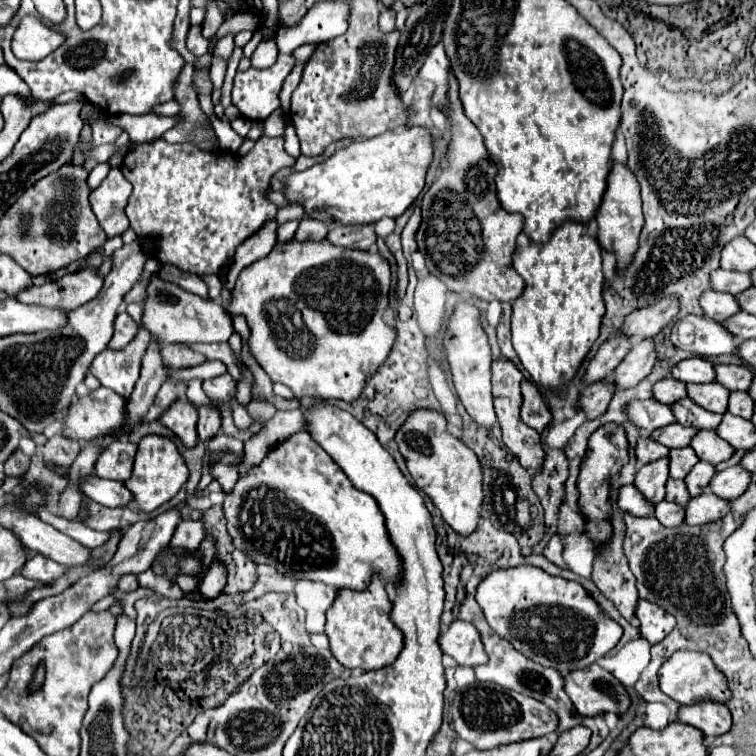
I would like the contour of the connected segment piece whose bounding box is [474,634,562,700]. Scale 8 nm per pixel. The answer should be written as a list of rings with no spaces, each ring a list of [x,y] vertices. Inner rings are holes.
[[[490,634],[490,636],[482,636],[482,644],[484,644],[484,650],[488,654],[488,662],[474,668],[478,680],[496,682],[502,688],[524,692],[524,694],[528,694],[528,696],[532,696],[536,700],[540,700],[542,696],[556,698],[558,692],[562,690],[562,676],[554,668],[544,668],[544,666],[536,664],[534,660],[522,656],[520,652],[516,652],[512,648],[512,644],[508,644],[508,640],[500,638],[496,634]]]

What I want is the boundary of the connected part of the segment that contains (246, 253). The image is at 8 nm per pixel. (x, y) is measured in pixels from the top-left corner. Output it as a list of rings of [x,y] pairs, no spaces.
[[[268,220],[268,224],[264,224],[264,228],[260,228],[260,232],[254,232],[248,240],[244,240],[244,244],[240,244],[240,248],[236,248],[236,256],[232,258],[230,268],[220,276],[222,286],[226,290],[234,288],[236,278],[238,278],[242,268],[246,268],[248,264],[260,260],[268,252],[272,252],[272,248],[278,242],[278,232],[276,230],[278,230],[276,220]]]

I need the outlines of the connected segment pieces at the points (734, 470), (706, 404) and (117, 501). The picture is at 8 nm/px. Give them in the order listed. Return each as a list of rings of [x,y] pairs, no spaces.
[[[740,464],[726,468],[722,472],[716,472],[710,484],[710,490],[726,500],[734,500],[736,496],[742,496],[744,490],[748,490],[748,480],[752,480],[750,472],[744,472]]]
[[[710,382],[710,384],[688,384],[688,396],[696,404],[700,404],[702,408],[706,408],[710,412],[724,414],[726,406],[728,406],[730,390],[722,388],[722,384],[716,384],[716,382]]]
[[[96,474],[88,476],[88,480],[84,480],[84,484],[80,484],[80,490],[94,502],[116,508],[116,506],[128,506],[132,502],[132,494],[130,490],[126,490],[124,482],[116,482],[116,480],[104,480]]]

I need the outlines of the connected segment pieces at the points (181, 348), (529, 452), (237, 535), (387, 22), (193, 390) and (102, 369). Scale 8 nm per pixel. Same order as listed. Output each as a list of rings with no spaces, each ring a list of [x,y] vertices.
[[[166,344],[162,348],[162,356],[166,366],[170,368],[190,368],[206,362],[206,356],[200,352],[194,352],[188,344]]]
[[[500,358],[498,362],[492,364],[492,386],[494,386],[494,408],[496,408],[496,416],[498,416],[498,422],[500,422],[500,428],[502,428],[502,440],[506,444],[506,448],[518,458],[520,466],[526,468],[526,470],[532,470],[532,472],[538,472],[540,470],[540,460],[544,460],[546,452],[544,452],[544,446],[542,446],[542,438],[536,430],[528,428],[522,420],[520,420],[520,406],[522,406],[522,394],[520,394],[520,380],[522,380],[522,374],[520,370]]]
[[[298,432],[298,434],[290,436],[288,440],[284,440],[282,444],[274,446],[266,454],[266,458],[260,462],[260,466],[252,468],[244,478],[238,478],[234,492],[228,494],[224,500],[224,514],[228,520],[228,532],[230,532],[236,548],[244,550],[258,564],[270,564],[270,566],[278,568],[280,572],[284,566],[286,574],[292,578],[324,582],[324,584],[330,584],[338,590],[348,588],[348,590],[358,590],[358,592],[362,592],[370,584],[374,574],[378,578],[390,582],[392,586],[400,584],[400,554],[396,552],[396,546],[392,544],[392,540],[388,540],[388,528],[384,528],[384,516],[380,516],[380,508],[376,508],[376,500],[372,500],[372,496],[360,492],[360,490],[352,488],[352,482],[348,480],[348,476],[344,476],[344,472],[340,472],[340,466],[324,452],[324,448],[320,448],[320,444],[316,444],[316,440],[312,440],[312,436],[308,436],[308,432]]]
[[[384,8],[380,14],[380,30],[382,32],[392,32],[394,30],[394,8]]]
[[[190,380],[190,382],[188,382],[186,398],[188,398],[196,408],[200,408],[200,406],[208,406],[208,404],[210,404],[208,396],[206,396],[204,390],[202,390],[202,380]]]
[[[140,328],[130,344],[120,352],[106,350],[98,354],[90,366],[90,372],[102,382],[102,386],[128,398],[140,376],[140,360],[144,358],[150,340],[152,336],[148,336],[148,332]]]

